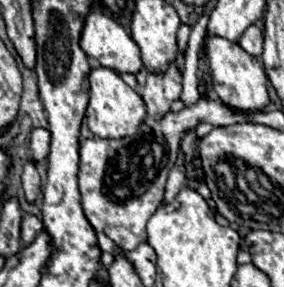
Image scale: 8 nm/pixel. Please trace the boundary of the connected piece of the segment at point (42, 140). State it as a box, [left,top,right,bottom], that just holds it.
[30,127,50,161]

